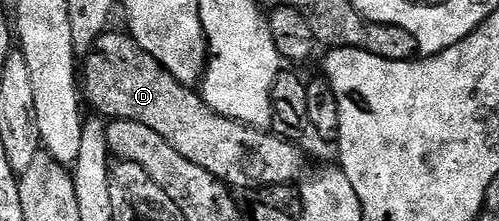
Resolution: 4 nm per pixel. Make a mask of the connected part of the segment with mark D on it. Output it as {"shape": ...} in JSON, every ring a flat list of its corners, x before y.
{"shape":[[106,31,93,44,93,49,87,53,83,60,83,71,79,76,79,84,83,89,83,100,86,105,94,108,93,112,108,118,110,121,130,120,131,122,143,122,143,126,155,130,159,138,171,142,187,162,195,162,195,166,203,166,207,174,211,174,216,180,221,180,229,185,230,189,254,188,260,190,270,188,276,184,293,184,296,176,301,172,301,151,298,145,282,140,280,136,274,136,272,131,252,128,229,116,221,116,213,112,205,105,205,99,200,91,194,90,186,84,180,84,171,73,163,70,143,46,133,41,133,37,124,31]]}

